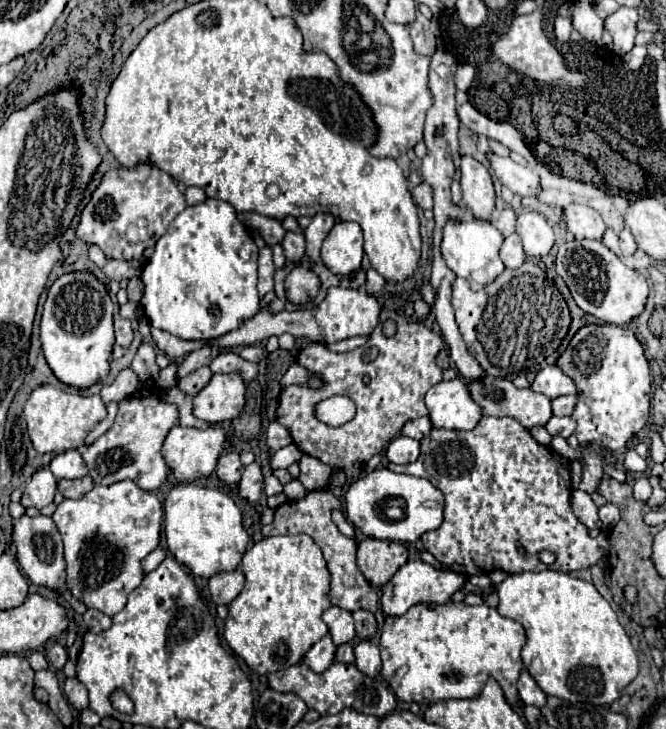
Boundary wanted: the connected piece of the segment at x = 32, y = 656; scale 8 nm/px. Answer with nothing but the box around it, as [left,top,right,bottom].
[27,651,49,671]

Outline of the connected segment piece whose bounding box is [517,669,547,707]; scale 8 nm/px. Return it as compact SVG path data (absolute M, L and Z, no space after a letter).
M523 669L519 679L517 679L517 689L519 689L519 697L525 705L535 705L535 707L541 707L545 705L545 693L539 689L539 685L535 683L535 679Z

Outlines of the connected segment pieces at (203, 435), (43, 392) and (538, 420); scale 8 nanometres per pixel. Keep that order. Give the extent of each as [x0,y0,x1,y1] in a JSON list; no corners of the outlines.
[[163,423,227,481],[25,383,107,453],[469,377,553,429]]

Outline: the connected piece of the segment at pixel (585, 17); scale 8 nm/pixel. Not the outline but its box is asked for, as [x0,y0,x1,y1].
[573,3,603,43]

